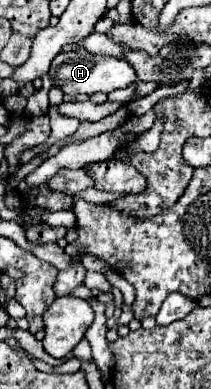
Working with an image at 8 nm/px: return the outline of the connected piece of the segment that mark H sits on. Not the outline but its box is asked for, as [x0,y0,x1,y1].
[49,51,137,95]

